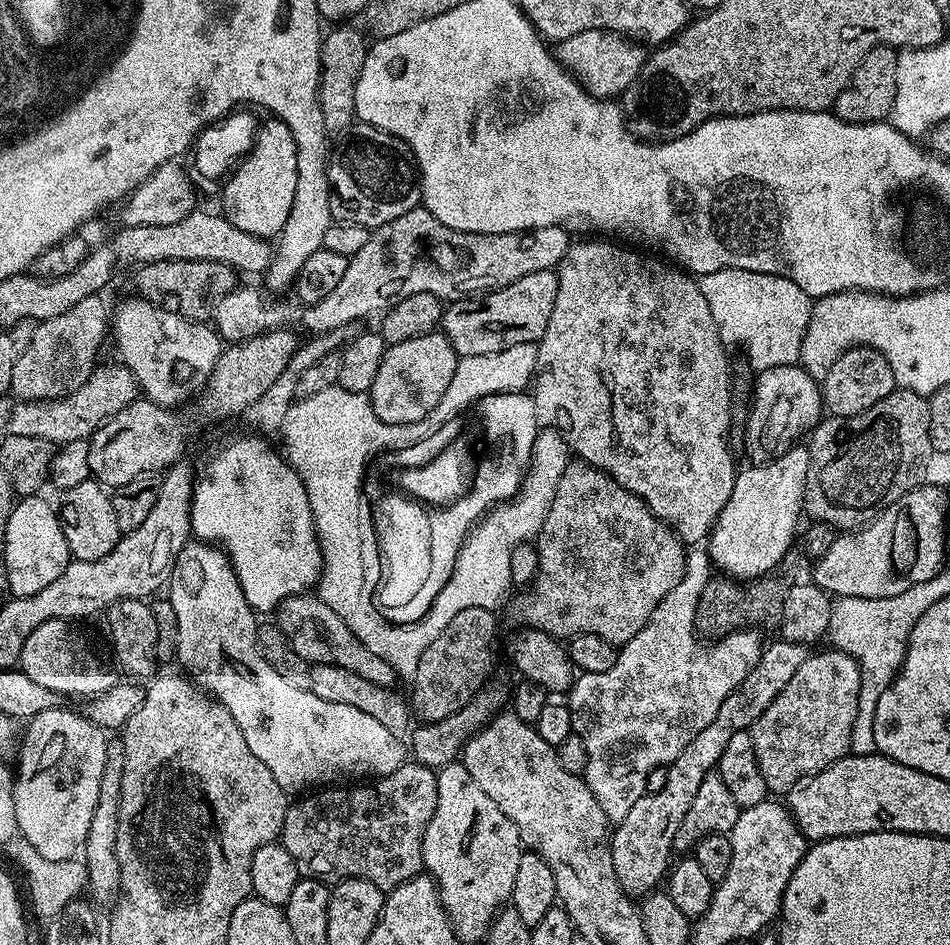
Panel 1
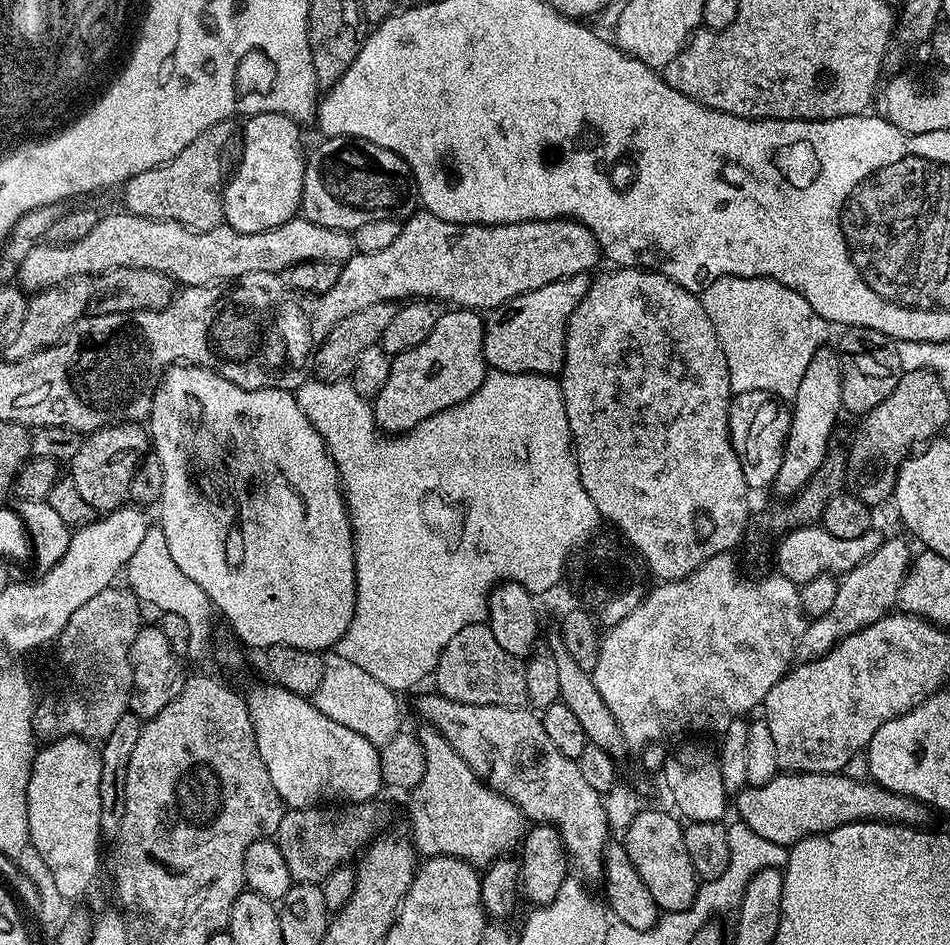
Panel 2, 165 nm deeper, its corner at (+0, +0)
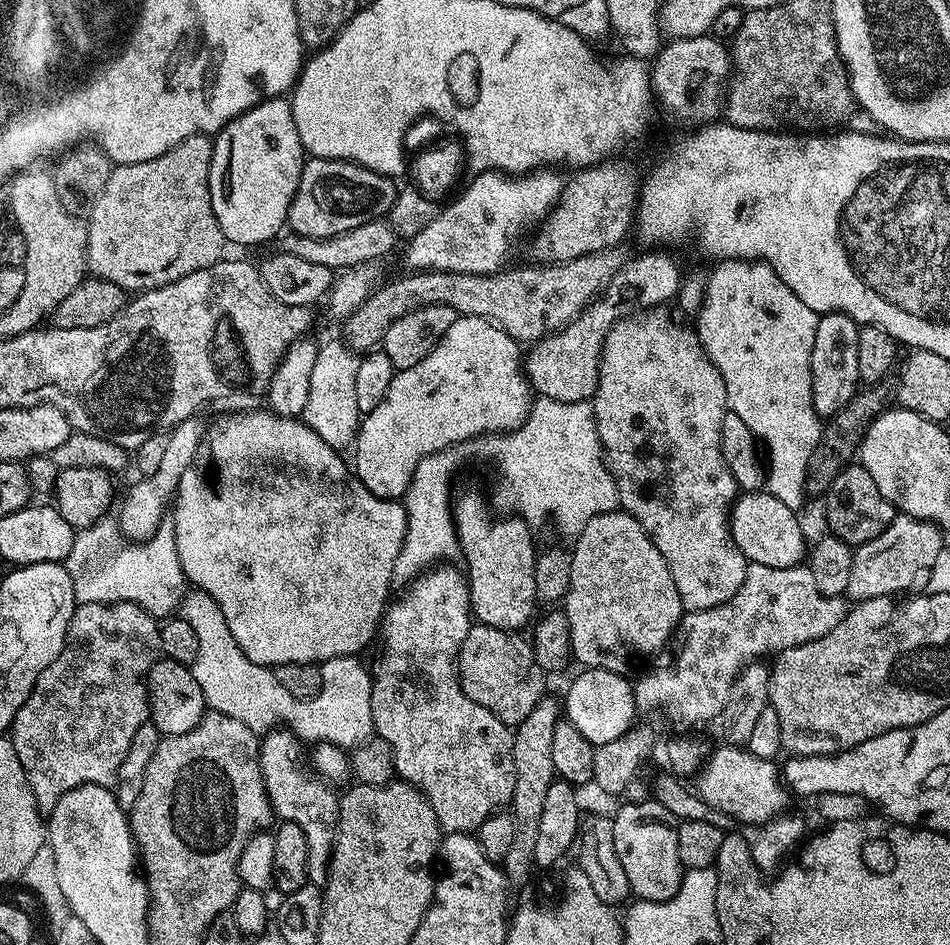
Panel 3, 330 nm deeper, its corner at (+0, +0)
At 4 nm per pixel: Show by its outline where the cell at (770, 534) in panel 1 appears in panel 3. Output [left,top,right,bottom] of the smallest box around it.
[810,312,861,418]

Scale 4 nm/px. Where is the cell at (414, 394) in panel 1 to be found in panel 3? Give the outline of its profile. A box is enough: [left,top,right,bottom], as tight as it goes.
[354,315,533,500]

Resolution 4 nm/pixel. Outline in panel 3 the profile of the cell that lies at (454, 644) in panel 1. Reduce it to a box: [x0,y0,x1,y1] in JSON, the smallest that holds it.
[456,622,546,726]

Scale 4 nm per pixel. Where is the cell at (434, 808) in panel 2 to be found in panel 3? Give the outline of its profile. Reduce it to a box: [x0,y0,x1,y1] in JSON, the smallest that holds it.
[372,566,514,833]

